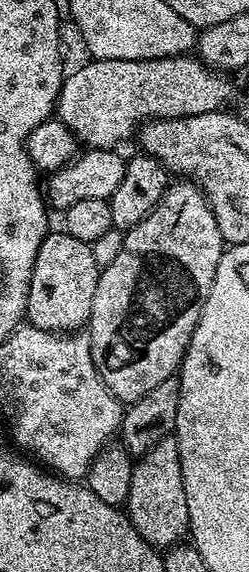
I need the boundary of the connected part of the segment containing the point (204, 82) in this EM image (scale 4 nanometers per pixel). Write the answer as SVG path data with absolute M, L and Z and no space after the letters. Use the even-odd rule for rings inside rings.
M189 53L143 61L93 59L88 62L62 78L55 115L67 125L78 144L89 149L116 148L124 139L132 135L134 138L141 124L151 119L174 119L220 111L233 95L233 83L229 80L232 78L228 74L214 71ZM165 67L181 71L169 79L169 91L173 94L170 99L165 99Z

